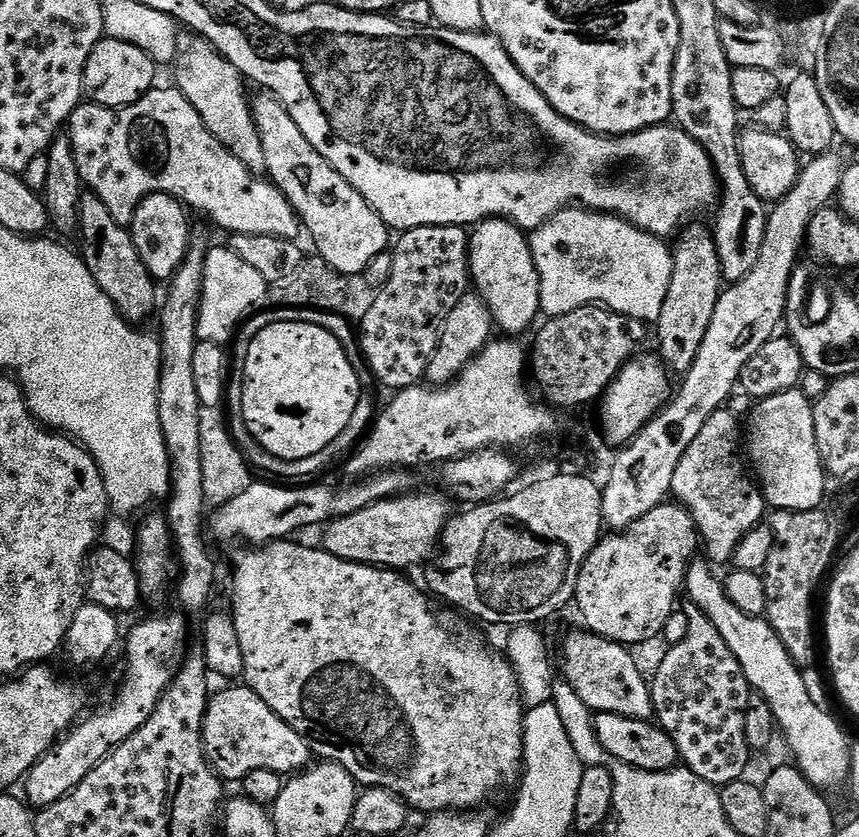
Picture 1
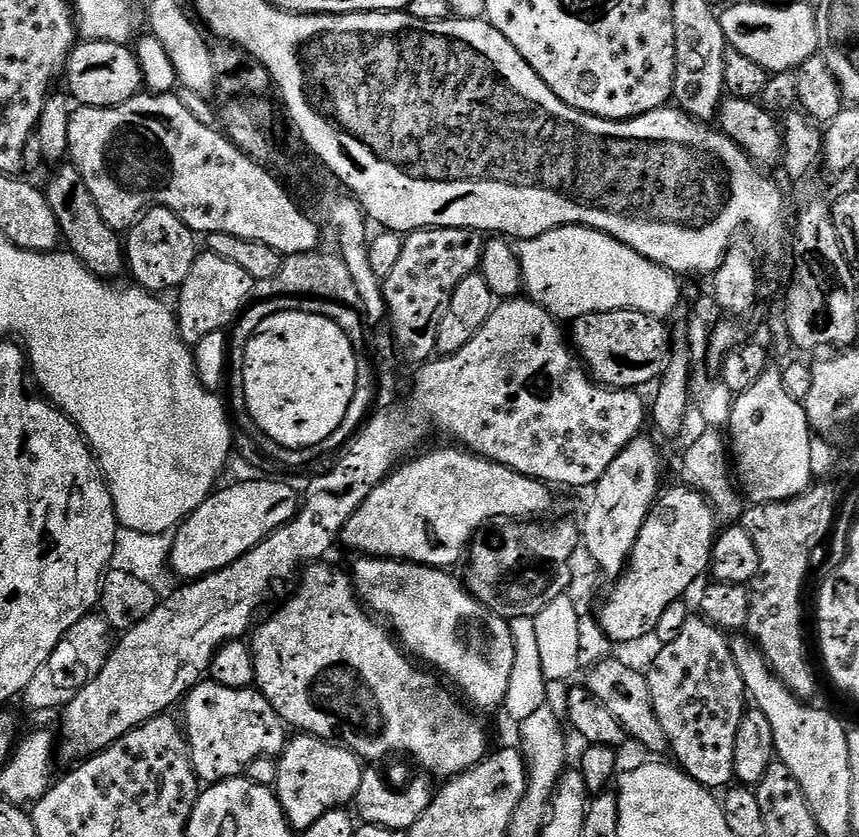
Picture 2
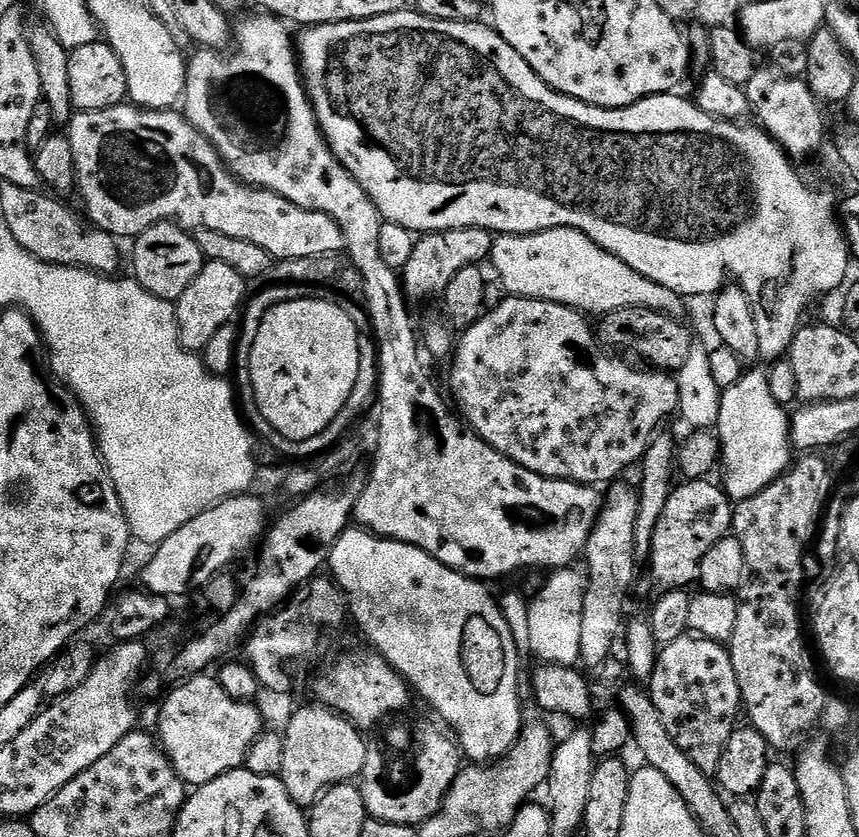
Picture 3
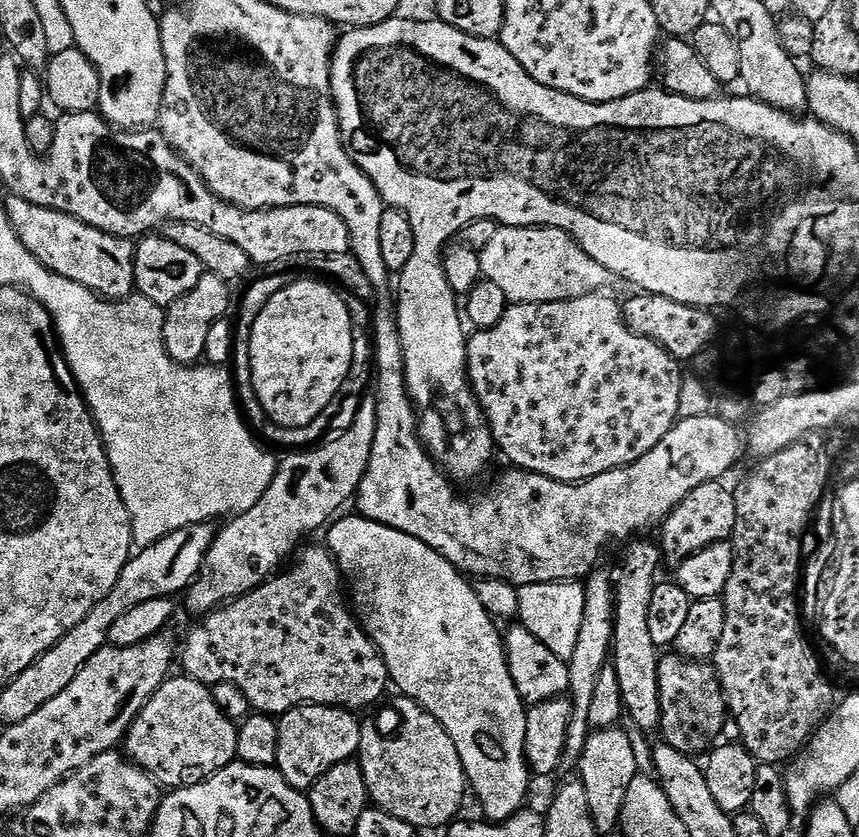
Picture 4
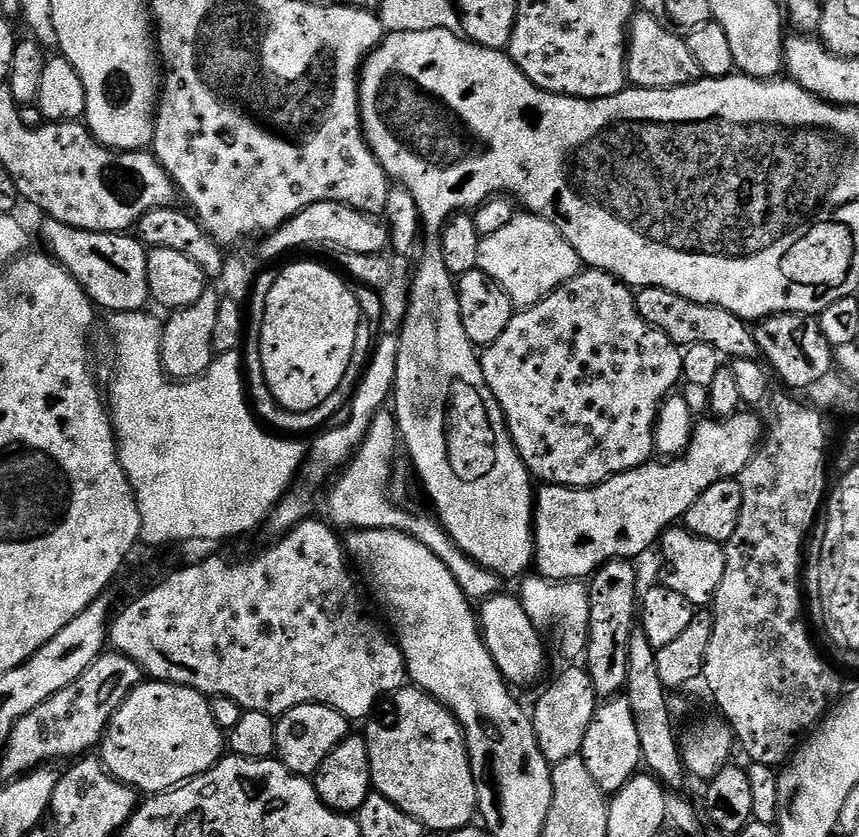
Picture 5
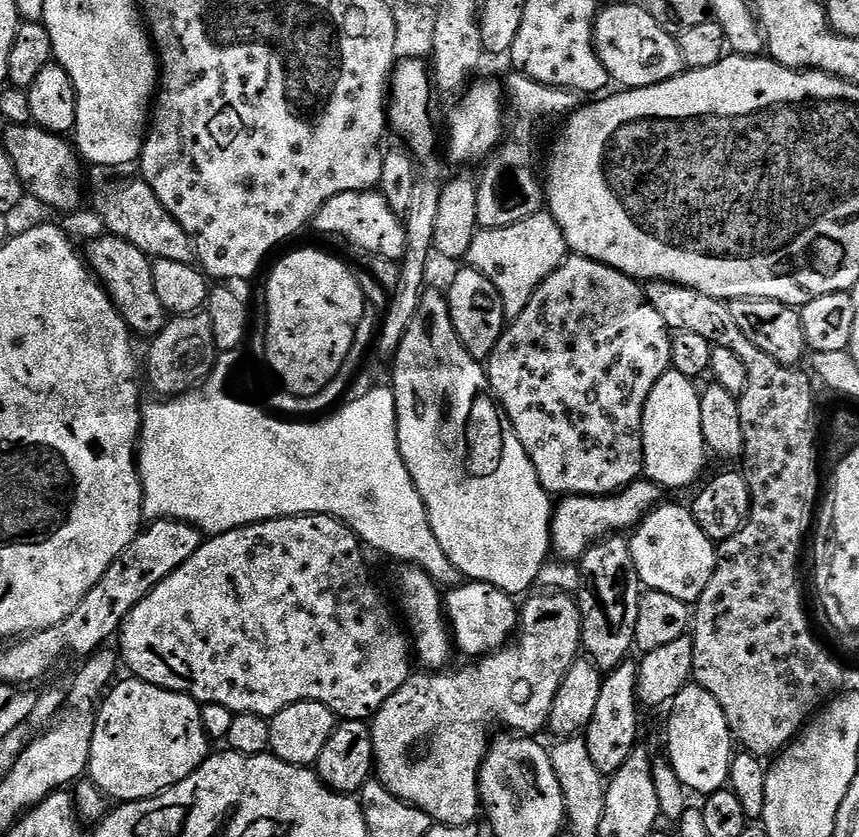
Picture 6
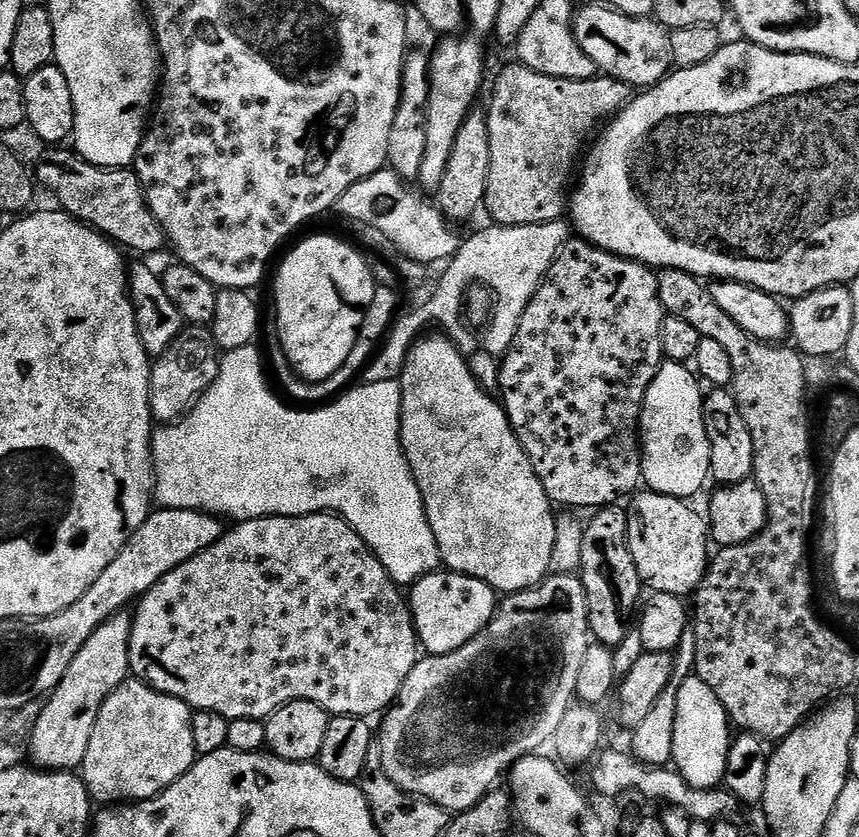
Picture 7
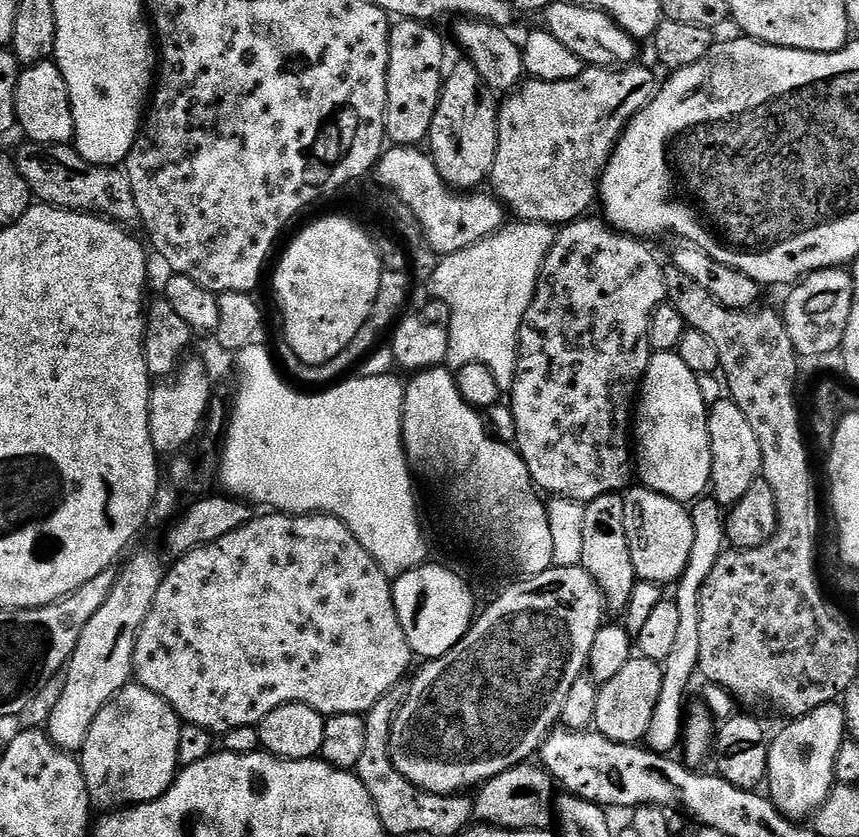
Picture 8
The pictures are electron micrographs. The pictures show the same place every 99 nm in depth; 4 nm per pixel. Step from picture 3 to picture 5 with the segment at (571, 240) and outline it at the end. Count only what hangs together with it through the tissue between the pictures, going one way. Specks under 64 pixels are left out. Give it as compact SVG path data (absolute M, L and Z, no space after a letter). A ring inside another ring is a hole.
M518 214L502 230L483 237L478 246L479 271L490 274L511 298L517 309L532 308L560 285L582 271L582 261L574 246L548 220L531 214Z

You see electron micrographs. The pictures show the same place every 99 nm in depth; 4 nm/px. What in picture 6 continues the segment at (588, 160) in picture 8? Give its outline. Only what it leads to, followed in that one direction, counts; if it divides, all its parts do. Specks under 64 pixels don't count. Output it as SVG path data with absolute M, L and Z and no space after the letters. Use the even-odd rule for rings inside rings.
M515 70L509 71L506 83L506 100L510 112L516 117L510 120L510 136L492 153L483 165L484 177L478 183L478 222L481 229L514 226L514 222L522 222L534 214L538 214L546 204L546 184L536 173L536 148L532 145L532 135L536 132L536 124L548 120L551 116L567 117L581 107L582 100L569 88L546 86L534 78Z

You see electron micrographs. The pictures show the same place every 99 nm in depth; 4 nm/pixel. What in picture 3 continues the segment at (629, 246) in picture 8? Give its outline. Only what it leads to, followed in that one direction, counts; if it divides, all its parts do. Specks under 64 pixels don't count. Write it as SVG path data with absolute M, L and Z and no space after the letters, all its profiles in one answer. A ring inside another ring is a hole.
M505 295L499 304L489 307L483 316L478 317L469 328L465 328L459 333L454 344L454 351L450 356L452 369L448 372L448 388L452 391L453 401L451 400L451 403L454 408L454 403L456 403L455 411L462 417L463 423L471 428L480 439L485 440L490 447L513 460L518 466L551 480L572 480L575 484L608 486L619 481L623 477L620 475L627 468L632 468L635 464L637 467L643 461L646 450L652 444L652 439L663 429L660 427L663 426L664 420L677 415L680 407L678 382L675 375L663 370L645 370L643 367L629 362L623 355L609 354L602 347L597 333L594 331L594 324L588 320L591 319L585 313L577 312L574 308L567 308L564 304L531 300L525 296Z

